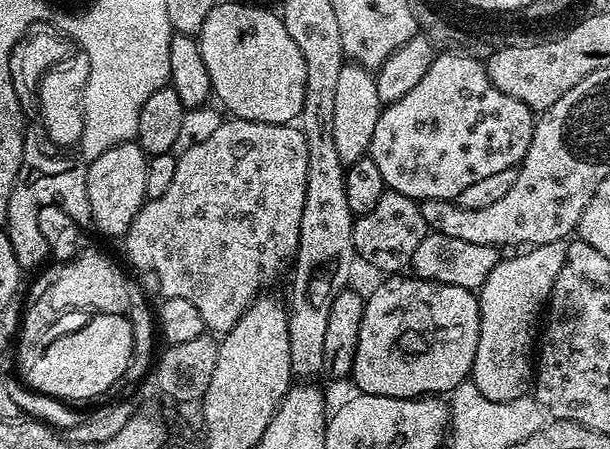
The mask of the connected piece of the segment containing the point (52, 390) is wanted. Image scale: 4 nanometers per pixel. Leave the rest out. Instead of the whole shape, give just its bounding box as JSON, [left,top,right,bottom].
[24,313,133,404]

